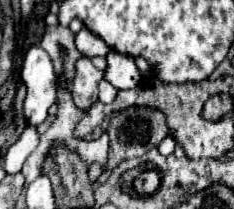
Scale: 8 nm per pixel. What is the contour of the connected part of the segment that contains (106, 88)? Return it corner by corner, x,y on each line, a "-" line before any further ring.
102,80
98,88
100,88
100,102
102,102
102,104
110,104
110,102
116,98
116,92
118,92
118,90
116,90
110,82

